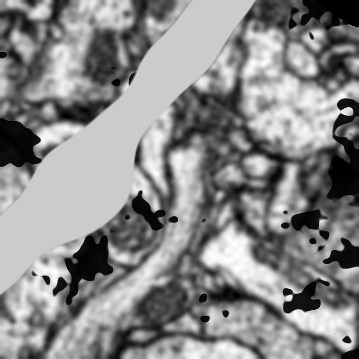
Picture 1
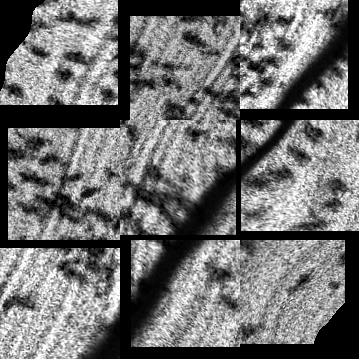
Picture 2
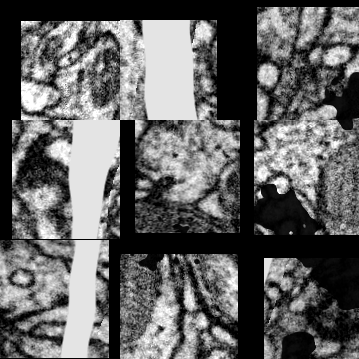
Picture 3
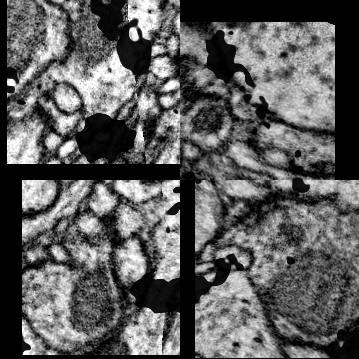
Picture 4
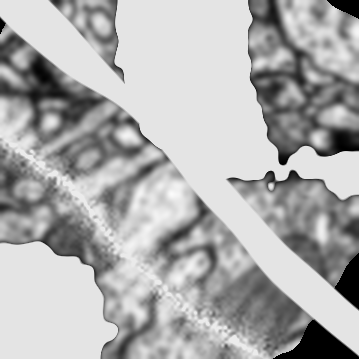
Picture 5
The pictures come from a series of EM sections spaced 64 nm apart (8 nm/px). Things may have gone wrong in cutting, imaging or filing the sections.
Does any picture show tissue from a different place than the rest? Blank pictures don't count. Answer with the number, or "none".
2

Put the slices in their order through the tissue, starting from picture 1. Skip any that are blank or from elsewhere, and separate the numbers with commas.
1, 4, 5, 3

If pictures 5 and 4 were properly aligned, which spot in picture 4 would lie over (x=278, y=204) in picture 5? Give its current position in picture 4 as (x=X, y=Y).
(x=283, y=226)

